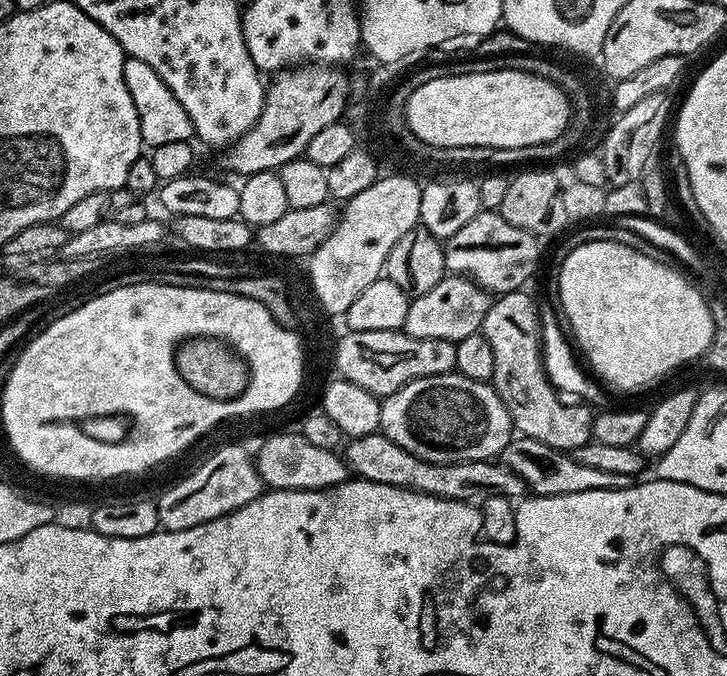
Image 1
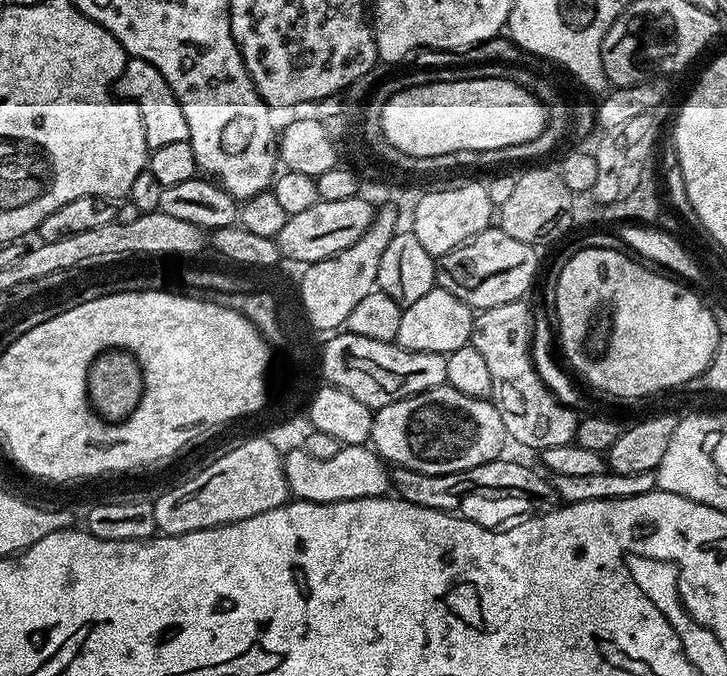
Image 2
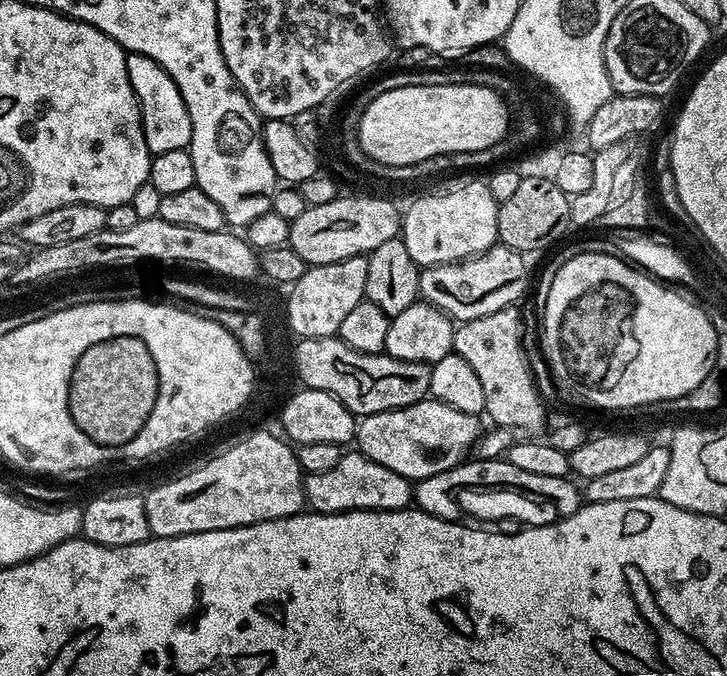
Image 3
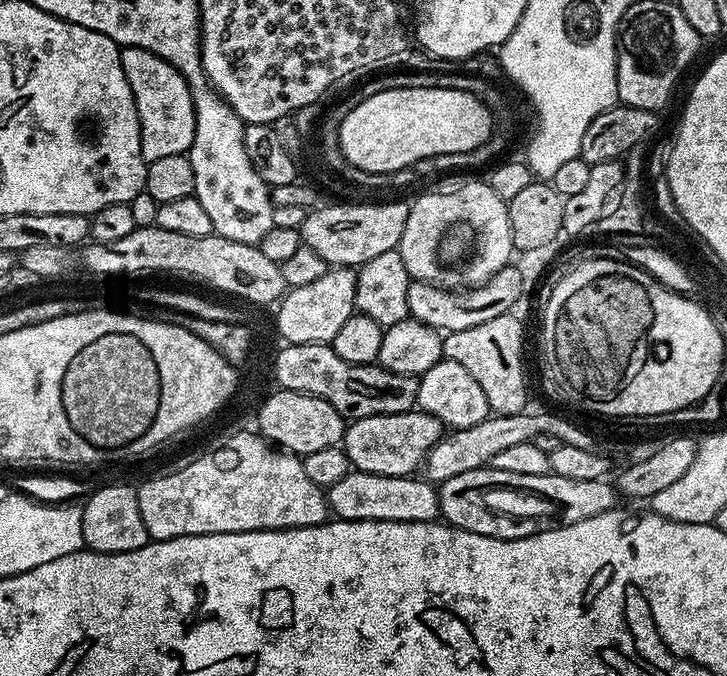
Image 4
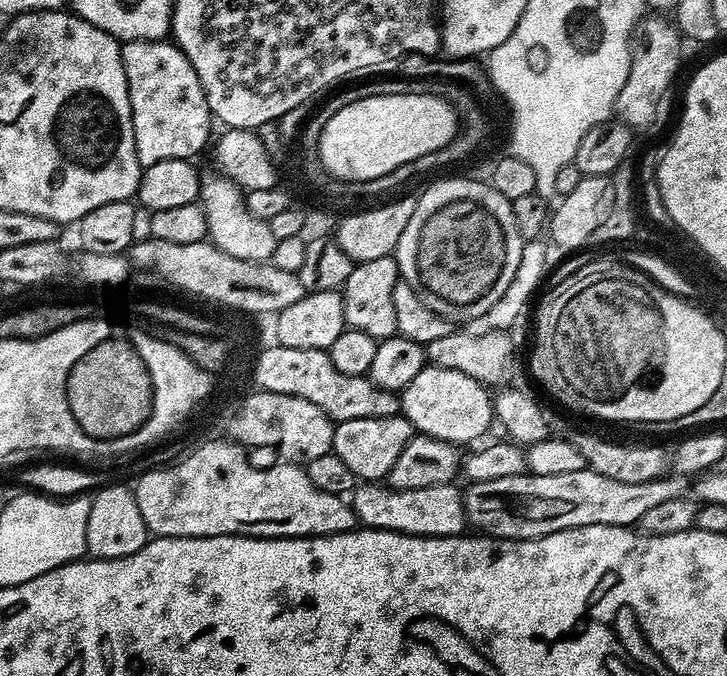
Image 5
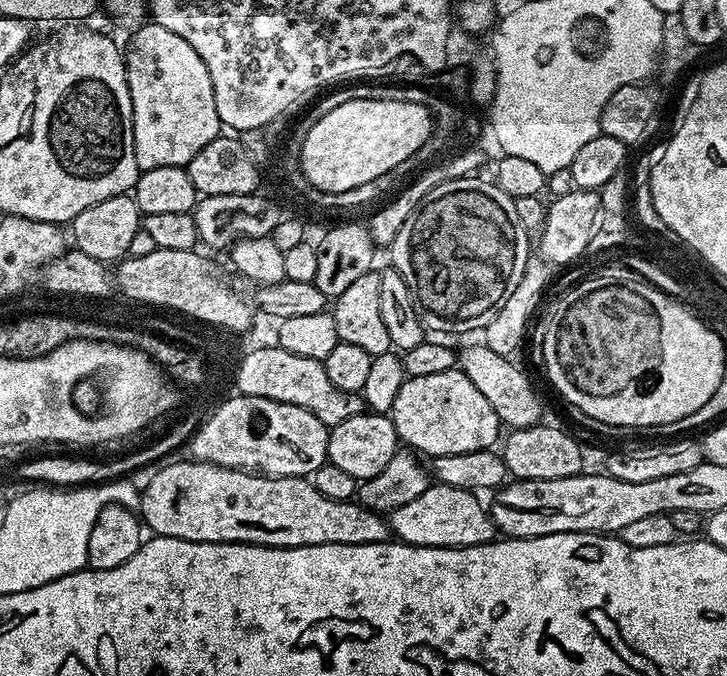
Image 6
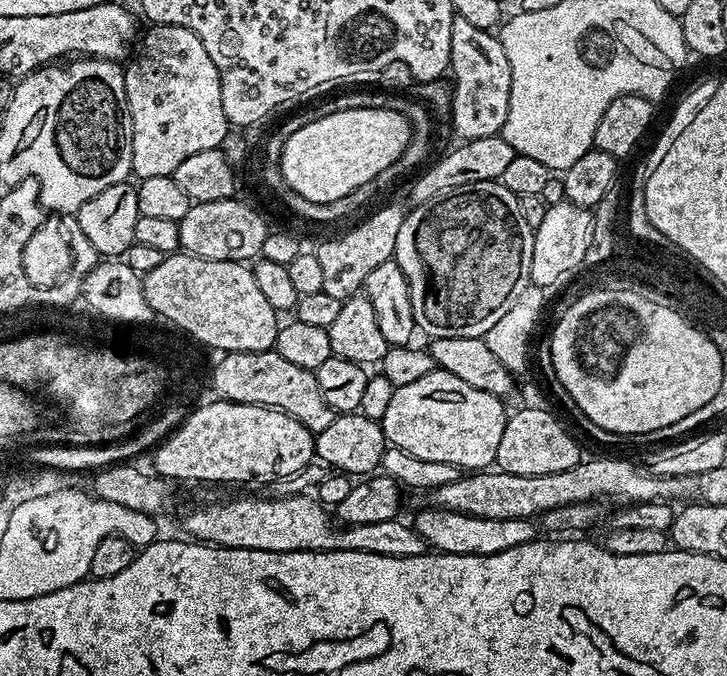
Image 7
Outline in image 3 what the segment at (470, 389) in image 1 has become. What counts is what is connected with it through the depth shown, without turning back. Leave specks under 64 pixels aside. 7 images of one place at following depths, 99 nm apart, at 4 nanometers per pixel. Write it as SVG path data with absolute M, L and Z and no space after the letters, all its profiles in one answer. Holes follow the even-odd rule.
M425 398L405 408L363 417L356 426L354 444L363 456L378 462L378 466L386 466L386 470L394 470L394 474L402 474L415 482L422 478L430 478L430 474L442 474L442 470L450 470L455 464L463 464L482 435L480 419L479 415L471 416L462 410L454 410L454 406L441 400Z

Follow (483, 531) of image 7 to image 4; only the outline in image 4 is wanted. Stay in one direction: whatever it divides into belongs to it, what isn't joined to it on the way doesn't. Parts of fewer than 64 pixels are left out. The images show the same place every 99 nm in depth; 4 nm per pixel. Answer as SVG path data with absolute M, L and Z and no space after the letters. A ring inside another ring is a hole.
M349 470L346 478L326 490L333 517L342 520L377 520L378 522L433 522L440 516L437 485L411 476L383 476Z

